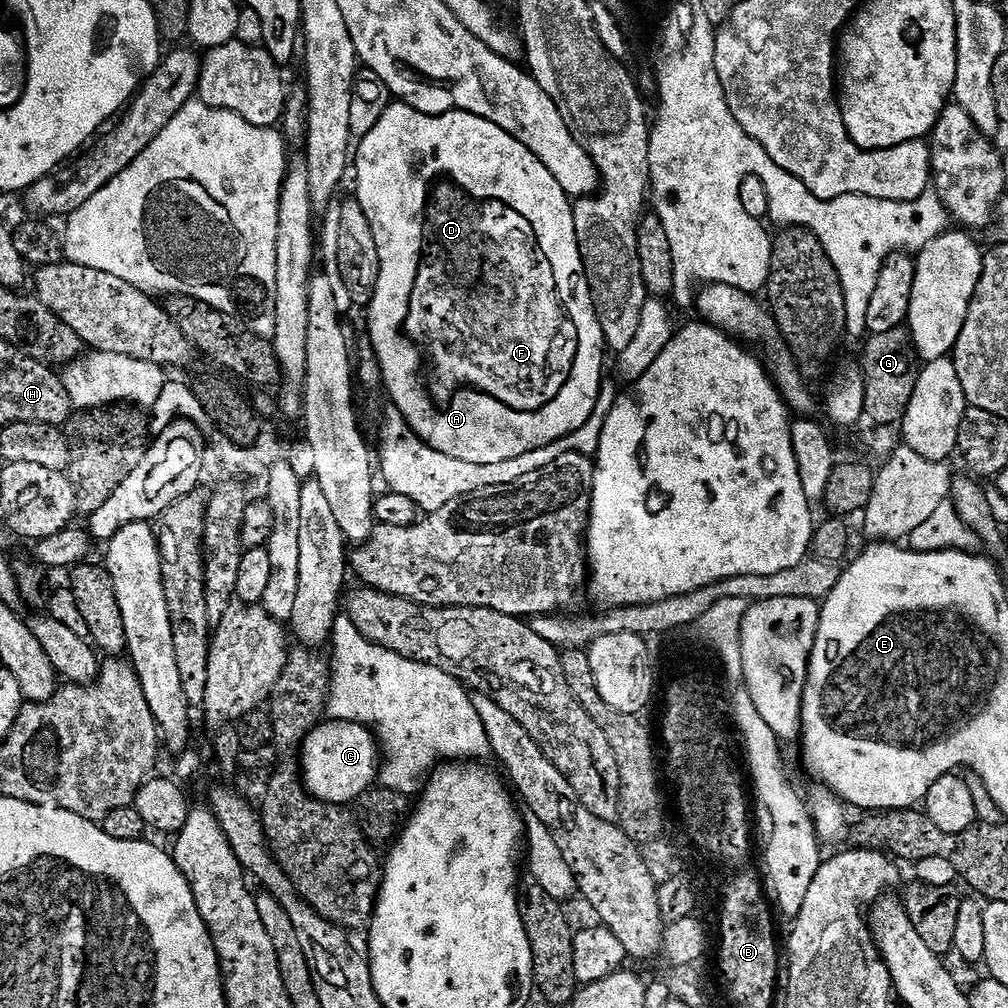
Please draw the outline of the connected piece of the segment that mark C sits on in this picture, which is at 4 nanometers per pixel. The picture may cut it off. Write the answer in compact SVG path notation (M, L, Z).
M329 719L327 722L321 722L313 728L312 733L306 739L304 739L302 747L298 752L298 764L302 769L302 783L317 800L324 800L328 804L338 804L341 806L351 805L354 801L361 796L362 793L367 792L369 788L373 787L377 783L376 772L378 776L378 764L376 768L376 756L378 760L378 743L375 735L369 729L365 728L363 724L351 724L345 720L333 720Z

